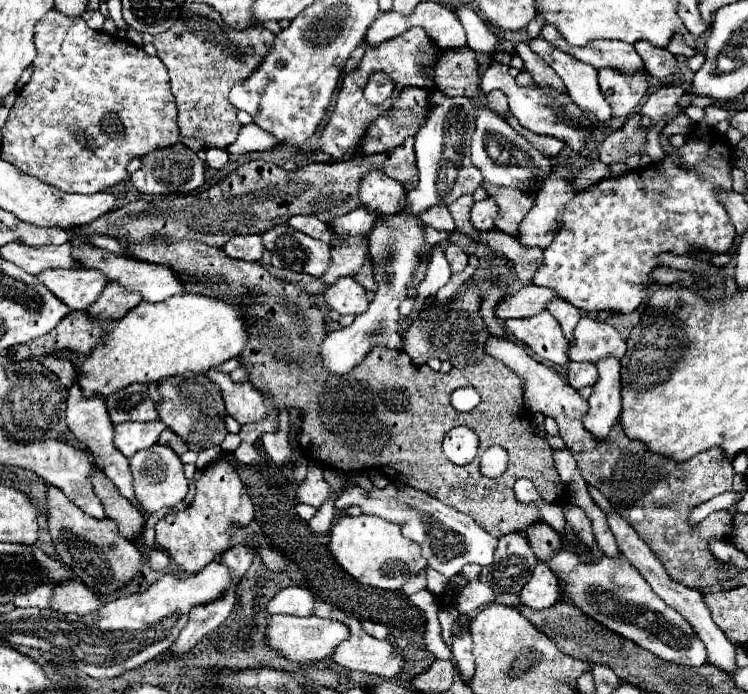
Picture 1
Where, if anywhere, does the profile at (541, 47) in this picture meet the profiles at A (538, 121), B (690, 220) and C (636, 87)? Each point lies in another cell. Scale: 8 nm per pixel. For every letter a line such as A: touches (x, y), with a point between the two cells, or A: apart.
A: touches (583, 110)
B: apart
C: touches (603, 95)

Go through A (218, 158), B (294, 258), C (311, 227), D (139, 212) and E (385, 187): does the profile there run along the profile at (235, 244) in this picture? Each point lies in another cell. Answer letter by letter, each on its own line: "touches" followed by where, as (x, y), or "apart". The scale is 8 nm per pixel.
A: apart
B: touches (262, 241)
C: apart
D: touches (240, 234)
E: apart

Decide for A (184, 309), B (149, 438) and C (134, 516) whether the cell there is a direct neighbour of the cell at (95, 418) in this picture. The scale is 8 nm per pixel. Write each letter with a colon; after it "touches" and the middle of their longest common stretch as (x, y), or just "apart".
A: touches (87, 395)
B: touches (115, 446)
C: touches (117, 490)

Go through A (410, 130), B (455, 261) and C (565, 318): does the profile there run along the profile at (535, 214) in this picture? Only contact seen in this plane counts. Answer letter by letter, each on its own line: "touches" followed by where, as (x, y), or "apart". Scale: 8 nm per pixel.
A: apart
B: apart
C: apart

